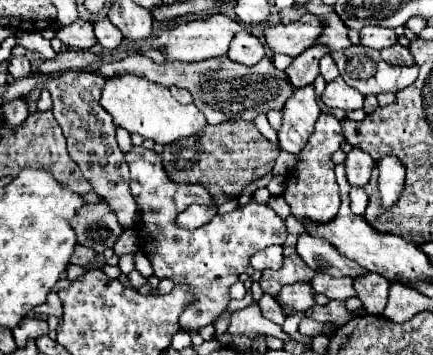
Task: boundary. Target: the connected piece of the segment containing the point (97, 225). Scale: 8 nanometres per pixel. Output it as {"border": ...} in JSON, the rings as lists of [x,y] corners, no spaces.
{"border":[[[103,202],[85,204],[77,210],[75,218],[69,220],[69,224],[77,234],[77,242],[93,248],[97,254],[103,254],[105,248],[113,248],[115,240],[123,232],[111,208]]]}

